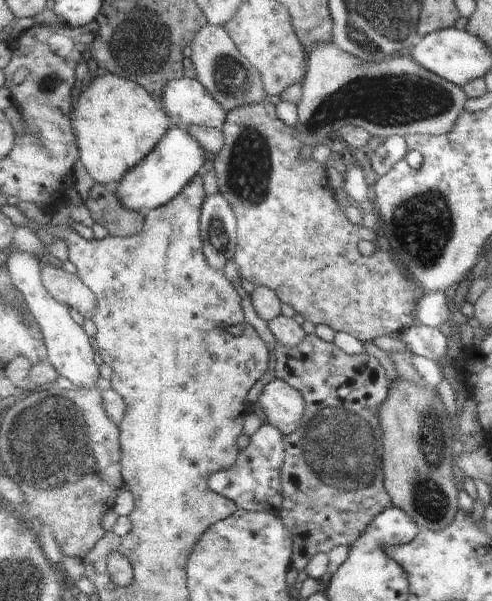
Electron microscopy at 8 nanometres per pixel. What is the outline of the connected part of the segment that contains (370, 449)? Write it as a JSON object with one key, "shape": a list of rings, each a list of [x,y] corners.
{"shape":[[[316,333],[307,334],[295,347],[287,347],[276,341],[273,355],[276,361],[274,377],[281,378],[285,383],[299,390],[304,397],[304,412],[301,423],[293,433],[284,436],[285,457],[280,469],[280,484],[282,485],[283,501],[281,509],[277,513],[292,537],[292,566],[297,568],[298,571],[301,571],[301,569],[305,569],[307,563],[309,563],[309,560],[315,553],[321,552],[327,554],[334,547],[350,546],[357,537],[367,529],[367,525],[373,521],[373,518],[377,514],[380,514],[381,511],[392,505],[389,492],[386,490],[384,484],[382,464],[384,435],[380,428],[377,415],[379,406],[387,397],[390,388],[390,380],[387,378],[387,373],[383,366],[379,364],[379,360],[374,356],[370,356],[365,352],[361,352],[360,354],[346,354],[343,350],[335,346],[333,342],[326,342],[319,339]]]}

